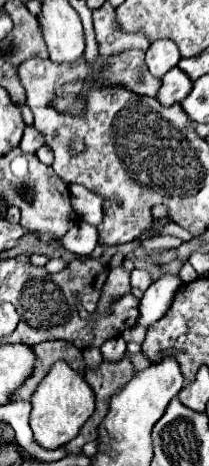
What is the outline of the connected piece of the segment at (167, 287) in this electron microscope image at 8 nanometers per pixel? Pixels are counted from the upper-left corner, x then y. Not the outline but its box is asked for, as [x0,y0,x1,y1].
[138,271,182,329]

